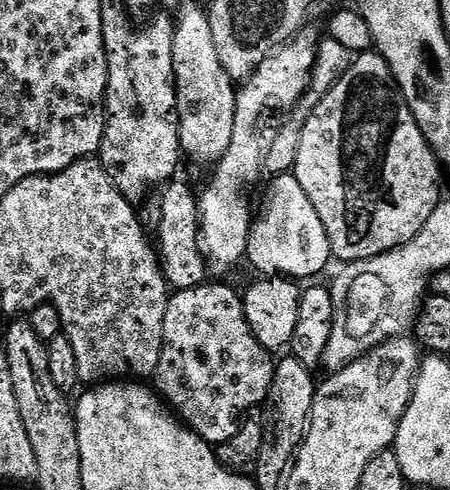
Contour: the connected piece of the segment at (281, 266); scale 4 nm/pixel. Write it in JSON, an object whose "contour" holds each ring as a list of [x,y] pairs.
{"contour":[[[295,173],[278,174],[271,181],[264,194],[264,203],[258,206],[258,213],[254,218],[248,241],[247,261],[252,261],[260,272],[267,272],[272,276],[293,280],[312,278],[315,274],[322,273],[328,262],[333,261],[326,228],[322,220],[318,220],[318,212],[314,212],[310,196],[302,192],[302,184],[298,184]]]}

